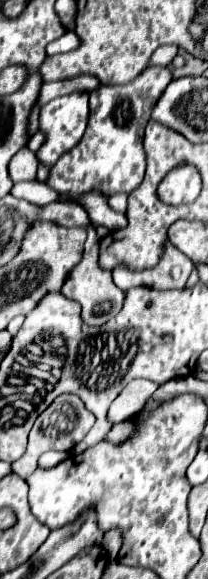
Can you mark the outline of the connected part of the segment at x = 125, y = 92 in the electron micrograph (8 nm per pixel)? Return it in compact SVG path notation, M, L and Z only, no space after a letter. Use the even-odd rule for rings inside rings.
M148 67L126 85L100 85L94 89L90 93L90 119L82 141L54 163L46 183L58 191L62 199L70 201L76 201L78 195L92 189L98 189L108 197L136 189L146 171L146 153L142 145L144 127L150 119L154 103L158 103L170 81L172 73L168 67Z

